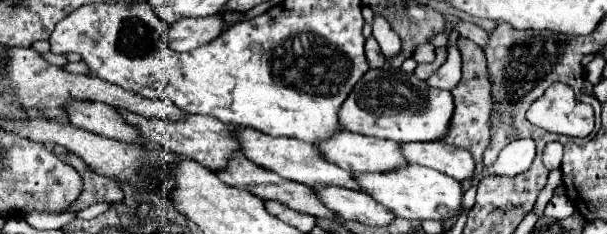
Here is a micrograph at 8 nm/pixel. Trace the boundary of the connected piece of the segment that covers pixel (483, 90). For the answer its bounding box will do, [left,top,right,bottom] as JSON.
[441,38,493,162]

